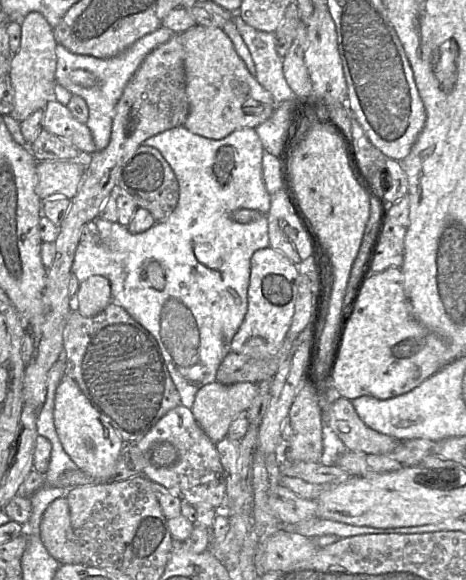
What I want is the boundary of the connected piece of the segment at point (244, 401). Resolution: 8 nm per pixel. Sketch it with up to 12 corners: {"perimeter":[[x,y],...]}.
{"perimeter":[[259,384],[202,386],[191,412],[211,441],[227,436]]}

